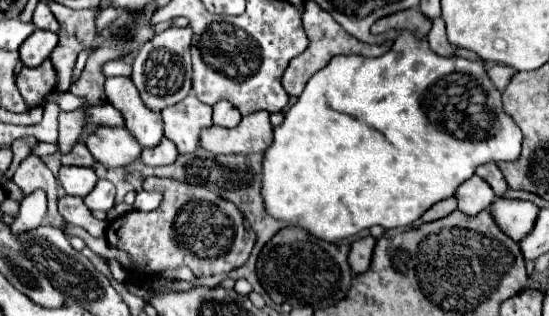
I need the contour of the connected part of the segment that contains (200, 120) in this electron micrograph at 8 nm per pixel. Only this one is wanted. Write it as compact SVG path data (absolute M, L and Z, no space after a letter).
M188 94L182 102L162 110L164 136L172 140L180 154L194 152L200 144L200 132L212 126L212 108Z

